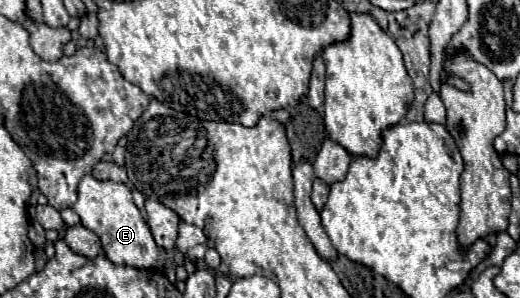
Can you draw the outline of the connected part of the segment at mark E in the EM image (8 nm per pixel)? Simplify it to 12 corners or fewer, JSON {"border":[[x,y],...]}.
{"border":[[85,175],[71,209],[111,263],[155,269],[127,185]]}

